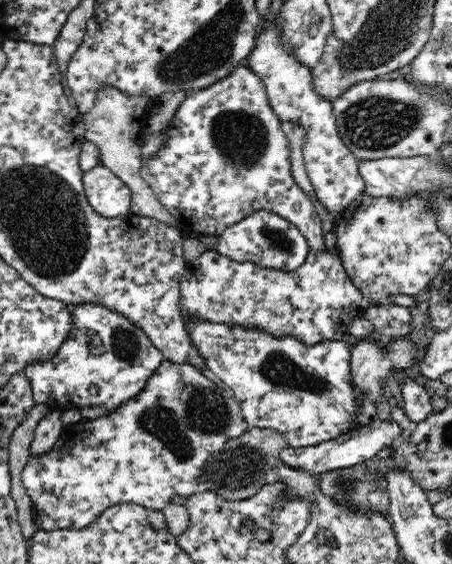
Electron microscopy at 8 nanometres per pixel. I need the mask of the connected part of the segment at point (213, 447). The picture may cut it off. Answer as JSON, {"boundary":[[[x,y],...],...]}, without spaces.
{"boundary":[[[164,359],[162,364],[154,371],[154,374],[148,378],[146,388],[132,400],[124,402],[120,408],[116,408],[114,412],[107,412],[104,416],[91,421],[80,420],[76,424],[65,425],[62,429],[58,441],[53,448],[44,452],[42,456],[29,455],[28,462],[22,471],[22,484],[30,495],[31,503],[34,509],[35,523],[38,529],[48,531],[64,530],[64,529],[83,529],[90,526],[95,520],[111,506],[118,503],[134,503],[152,510],[163,510],[168,503],[180,500],[182,501],[188,495],[200,492],[197,480],[203,469],[206,459],[216,451],[222,450],[228,440],[232,440],[240,436],[247,428],[247,422],[243,419],[239,402],[233,396],[232,389],[224,385],[222,382],[215,382],[204,376],[198,368],[191,364],[178,364],[168,359]]]}

